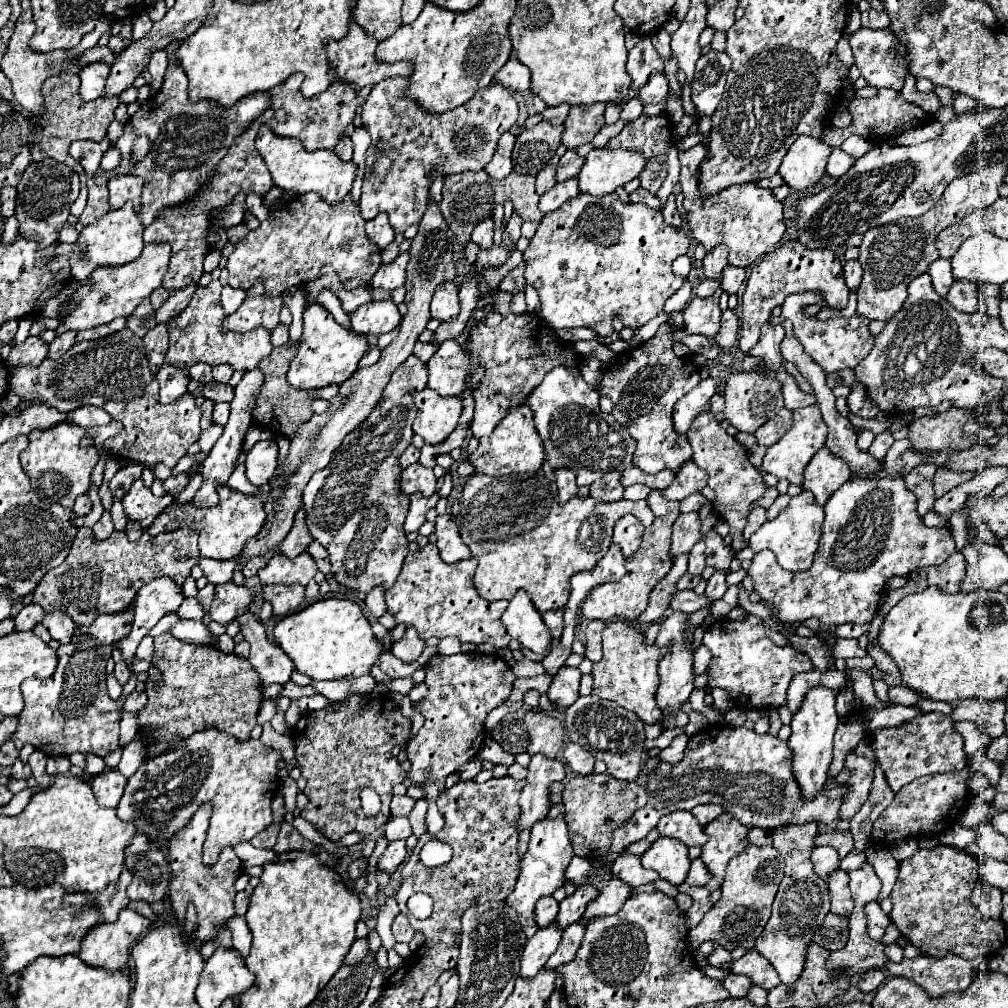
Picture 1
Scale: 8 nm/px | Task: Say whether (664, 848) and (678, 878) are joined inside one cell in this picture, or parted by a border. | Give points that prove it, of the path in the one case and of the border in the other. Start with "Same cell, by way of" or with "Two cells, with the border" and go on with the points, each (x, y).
Same cell, by way of (671, 863)

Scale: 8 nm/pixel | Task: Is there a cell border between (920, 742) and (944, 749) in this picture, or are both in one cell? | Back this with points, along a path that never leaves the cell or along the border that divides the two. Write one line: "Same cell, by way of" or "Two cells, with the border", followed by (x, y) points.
Same cell, by way of (932, 745)

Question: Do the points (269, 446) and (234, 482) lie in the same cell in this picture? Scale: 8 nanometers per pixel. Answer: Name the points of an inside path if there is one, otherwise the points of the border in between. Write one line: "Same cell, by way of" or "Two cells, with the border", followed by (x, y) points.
Two cells, with the border (244, 463), (247, 479), (254, 486), (257, 486), (259, 488)

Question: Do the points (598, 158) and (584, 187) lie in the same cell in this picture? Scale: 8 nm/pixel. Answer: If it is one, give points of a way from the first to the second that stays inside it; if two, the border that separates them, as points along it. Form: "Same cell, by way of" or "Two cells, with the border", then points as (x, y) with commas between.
Same cell, by way of (596, 174)

